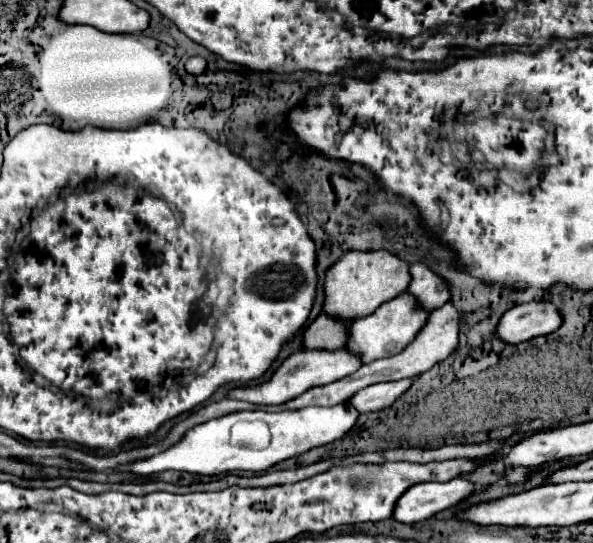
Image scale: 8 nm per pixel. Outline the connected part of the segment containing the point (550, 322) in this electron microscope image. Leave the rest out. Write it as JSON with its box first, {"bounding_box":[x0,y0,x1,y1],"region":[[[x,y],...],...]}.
{"bounding_box":[496,303,560,345],"region":[[[550,303],[516,305],[502,315],[496,327],[496,337],[504,343],[518,345],[538,335],[548,335],[560,327],[560,315]]]}

